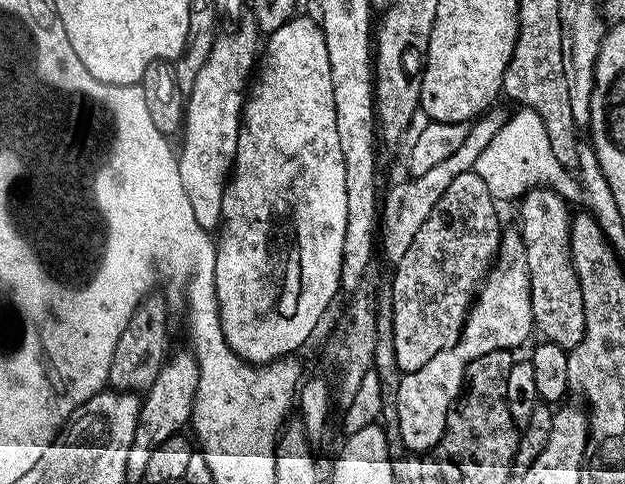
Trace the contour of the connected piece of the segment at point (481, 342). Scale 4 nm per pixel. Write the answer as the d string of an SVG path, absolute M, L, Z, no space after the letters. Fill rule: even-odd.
M504 230L499 240L499 254L496 255L491 270L487 272L487 278L483 280L472 303L470 311L467 313L467 320L463 322L463 331L459 334L459 340L449 349L437 353L426 365L421 365L421 369L406 372L400 381L400 389L397 394L397 414L398 424L401 429L401 438L406 450L423 451L429 453L441 441L445 433L447 418L451 408L455 406L455 400L459 398L467 378L467 367L477 361L477 357L485 357L485 353L494 351L511 351L519 347L530 335L533 335L533 305L531 304L531 282L529 281L529 269L527 268L527 254L523 248L523 236L518 230ZM517 279L523 279L523 293L505 293L507 289L513 289Z

